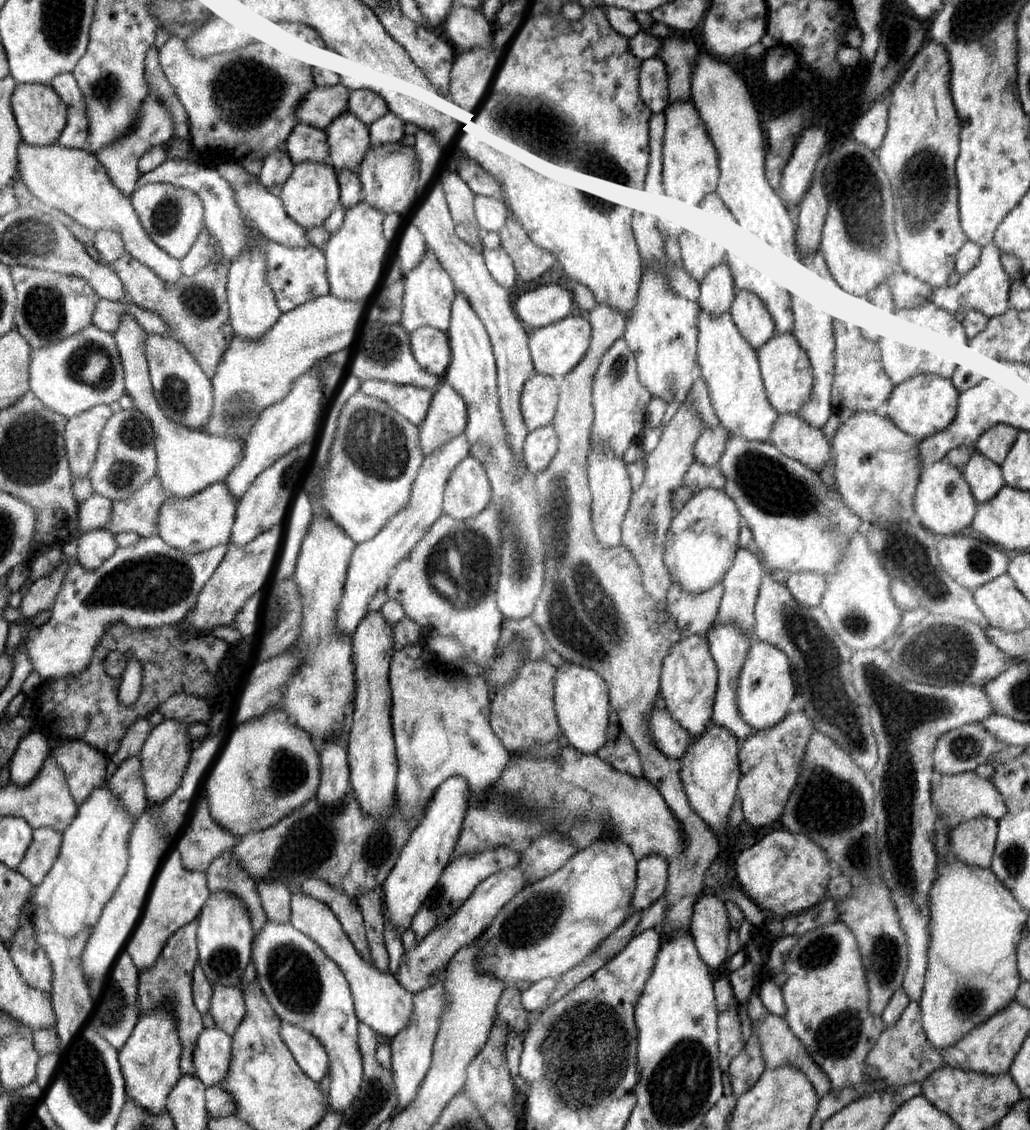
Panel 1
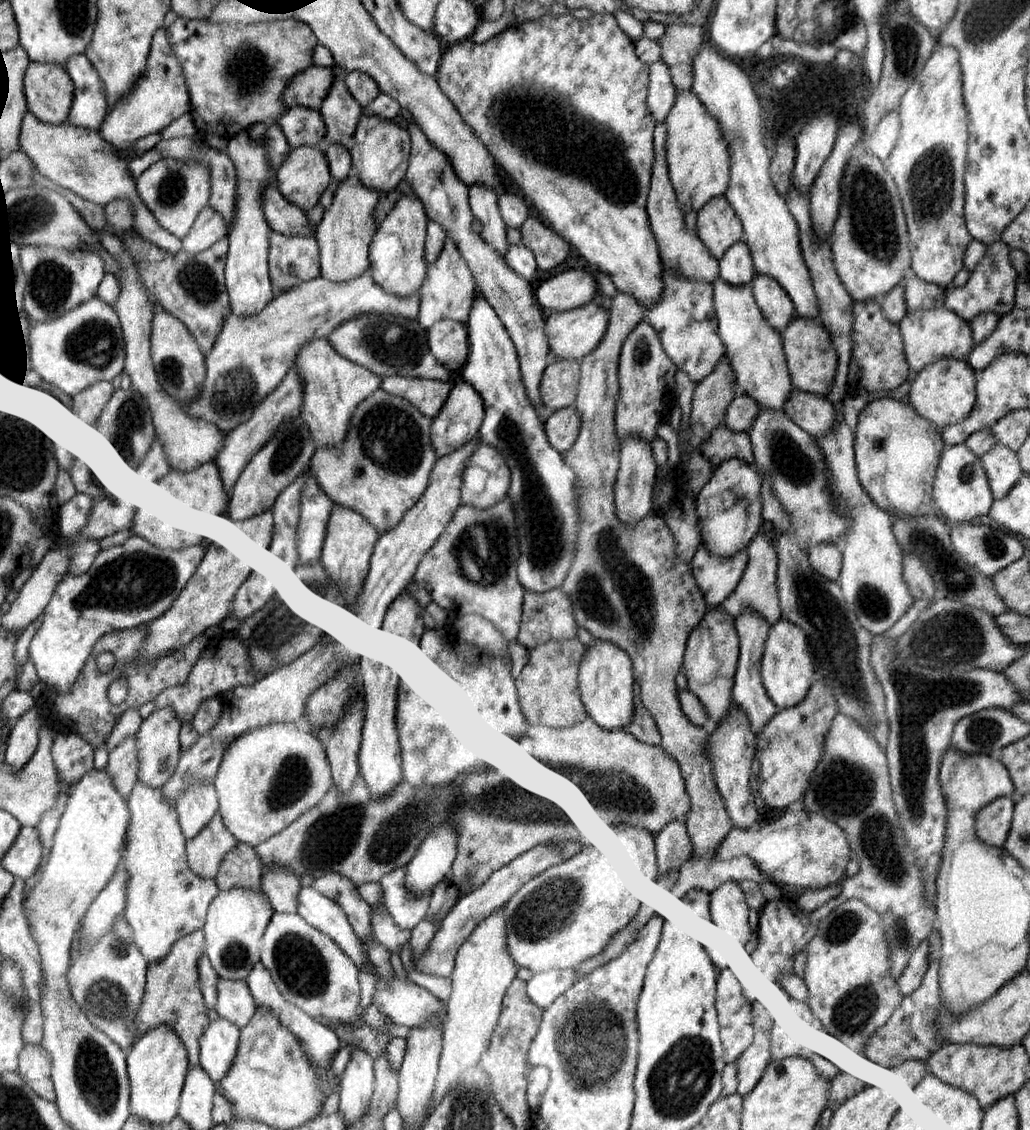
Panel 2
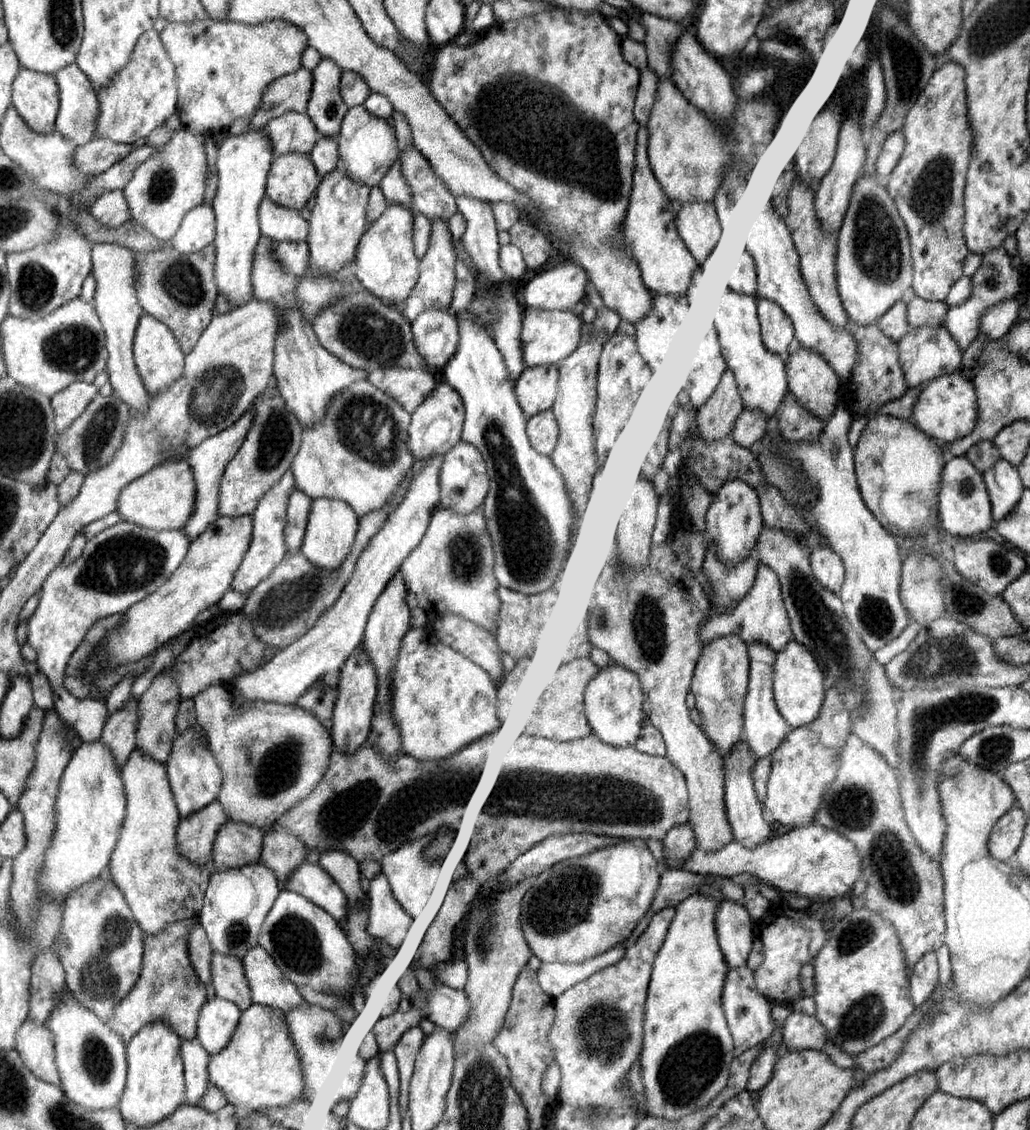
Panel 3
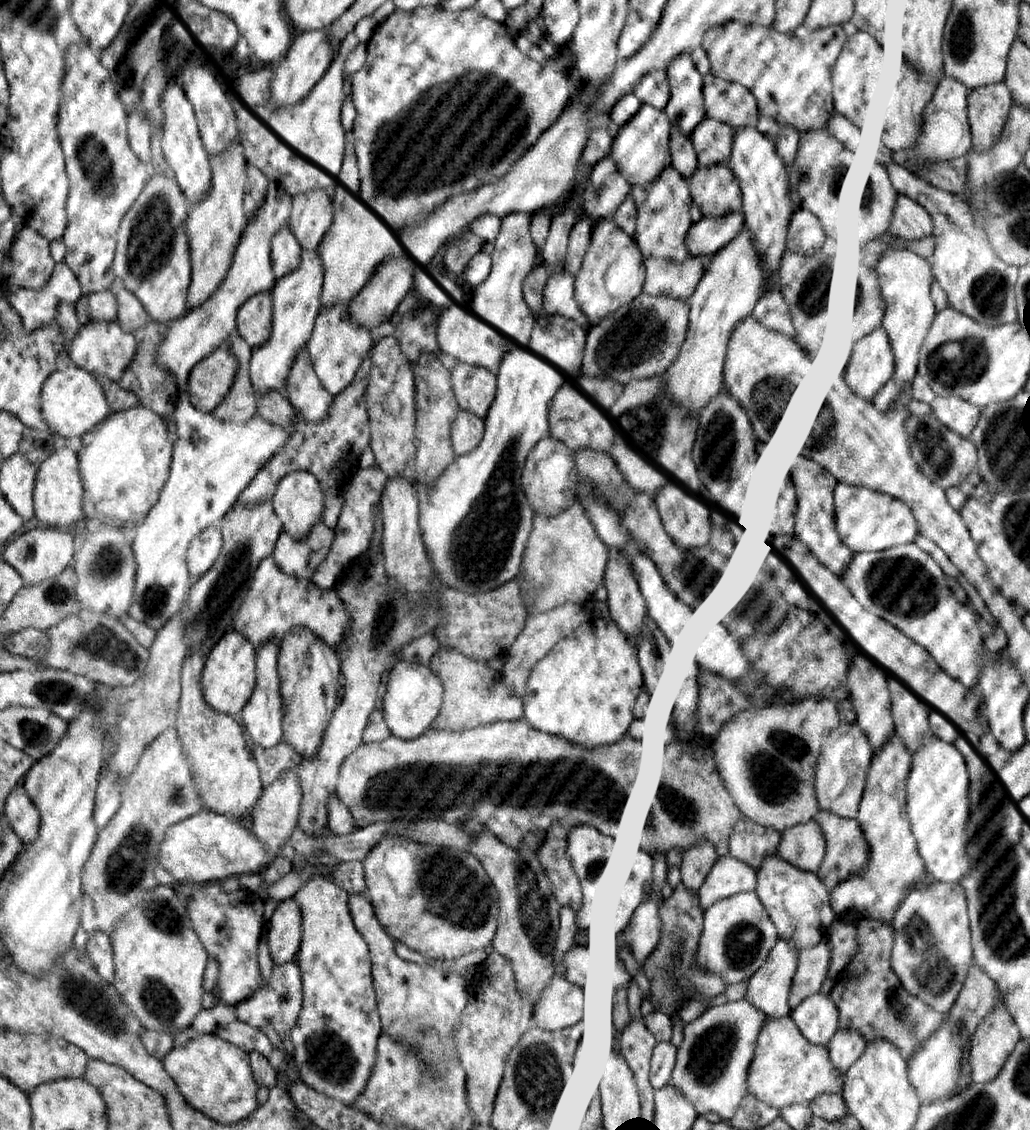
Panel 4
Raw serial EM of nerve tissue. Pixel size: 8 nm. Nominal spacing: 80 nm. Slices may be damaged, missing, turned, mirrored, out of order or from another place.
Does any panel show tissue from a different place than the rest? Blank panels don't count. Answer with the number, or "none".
none

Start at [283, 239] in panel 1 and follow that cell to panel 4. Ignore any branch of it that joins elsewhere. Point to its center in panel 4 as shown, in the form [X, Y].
[707, 236]

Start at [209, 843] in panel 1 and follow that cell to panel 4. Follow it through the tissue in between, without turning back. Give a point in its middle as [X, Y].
[845, 855]

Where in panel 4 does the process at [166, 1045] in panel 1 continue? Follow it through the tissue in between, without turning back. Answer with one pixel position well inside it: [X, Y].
[875, 1090]

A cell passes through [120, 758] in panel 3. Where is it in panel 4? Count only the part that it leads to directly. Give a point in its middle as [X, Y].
[910, 722]

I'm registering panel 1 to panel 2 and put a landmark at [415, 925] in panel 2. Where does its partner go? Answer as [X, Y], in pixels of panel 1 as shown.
[405, 931]

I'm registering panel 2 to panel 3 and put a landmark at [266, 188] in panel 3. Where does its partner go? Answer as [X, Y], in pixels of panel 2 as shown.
[280, 186]

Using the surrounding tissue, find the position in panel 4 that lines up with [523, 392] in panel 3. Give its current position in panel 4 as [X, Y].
[488, 389]

